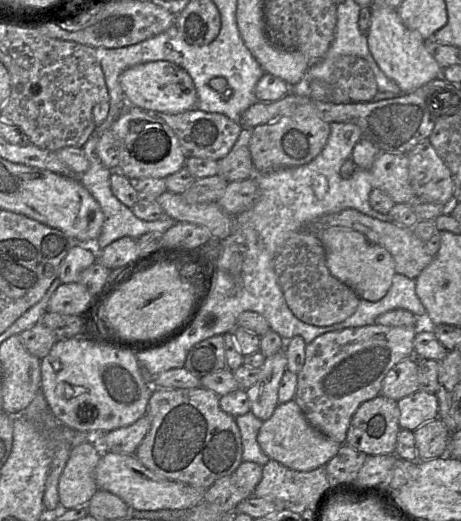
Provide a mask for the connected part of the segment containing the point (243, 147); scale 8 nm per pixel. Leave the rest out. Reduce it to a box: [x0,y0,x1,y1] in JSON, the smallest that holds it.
[218,128,254,182]

